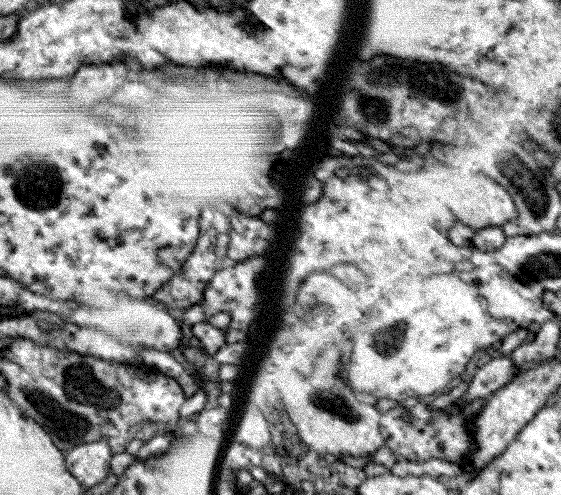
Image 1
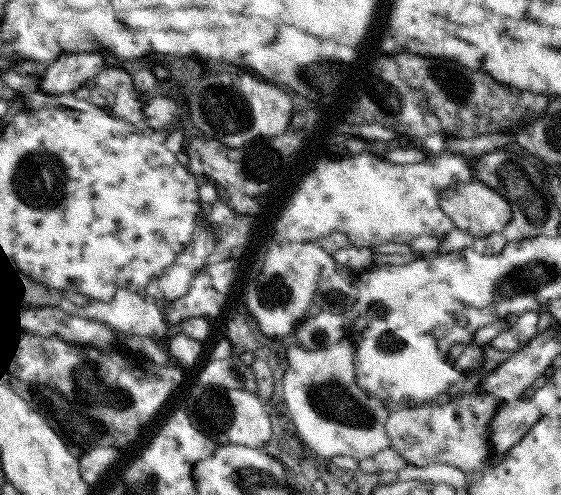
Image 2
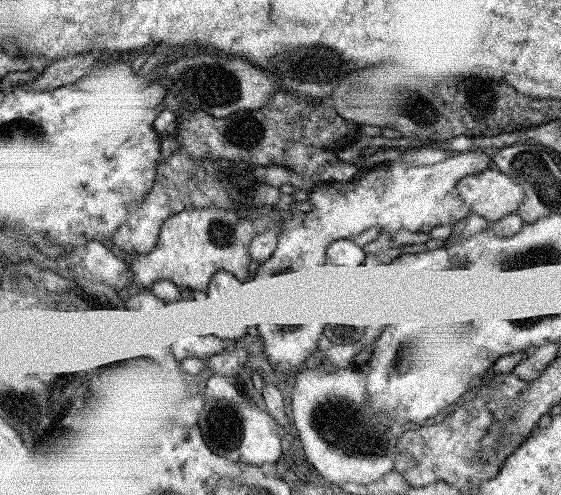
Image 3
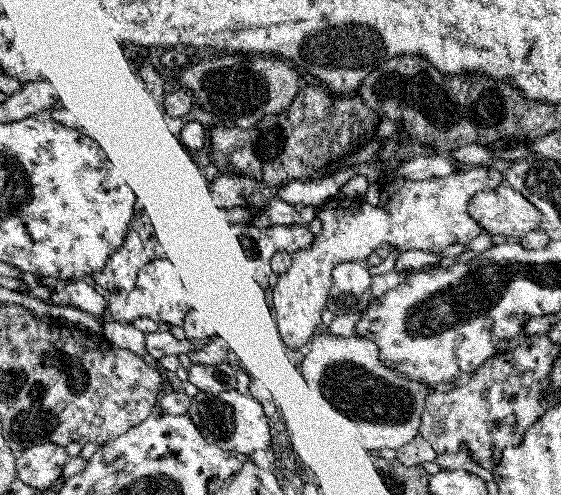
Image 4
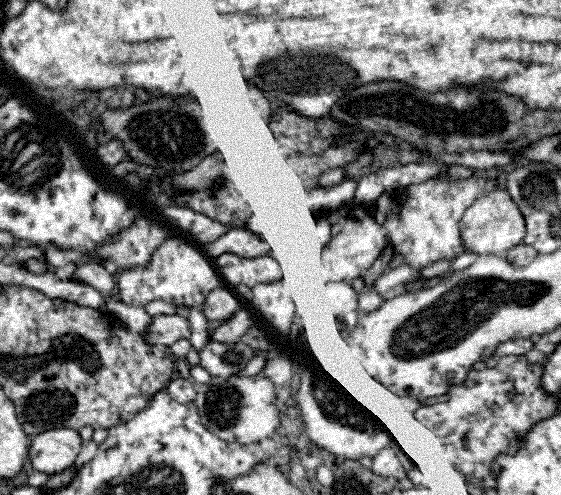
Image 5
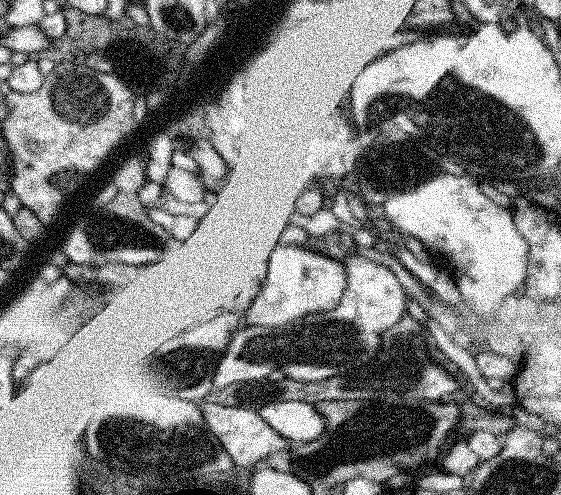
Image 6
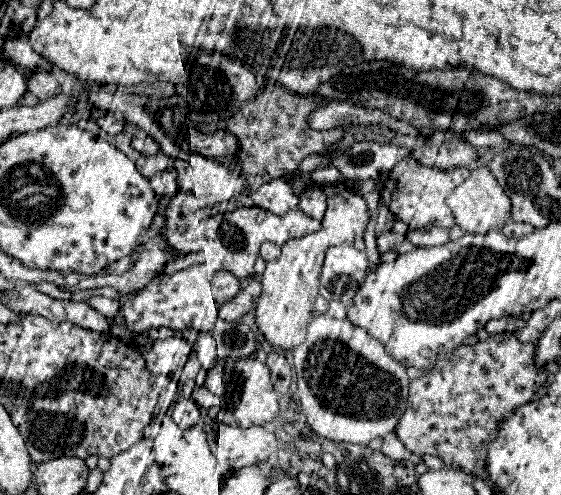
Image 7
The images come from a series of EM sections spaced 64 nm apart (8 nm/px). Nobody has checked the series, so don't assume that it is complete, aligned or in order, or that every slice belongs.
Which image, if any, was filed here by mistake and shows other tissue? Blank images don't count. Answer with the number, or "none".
6

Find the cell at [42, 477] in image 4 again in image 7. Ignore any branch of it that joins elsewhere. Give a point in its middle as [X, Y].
[61, 480]

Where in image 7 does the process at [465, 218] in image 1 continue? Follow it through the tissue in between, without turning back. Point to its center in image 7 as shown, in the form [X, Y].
[481, 206]

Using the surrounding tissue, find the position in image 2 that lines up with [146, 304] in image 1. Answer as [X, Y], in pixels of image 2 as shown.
[141, 299]

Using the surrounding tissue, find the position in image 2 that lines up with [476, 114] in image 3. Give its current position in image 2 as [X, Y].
[451, 109]

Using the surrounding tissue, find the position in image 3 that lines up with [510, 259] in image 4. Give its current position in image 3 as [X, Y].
[483, 247]

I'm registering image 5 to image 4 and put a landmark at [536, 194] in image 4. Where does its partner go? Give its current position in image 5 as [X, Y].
[533, 201]

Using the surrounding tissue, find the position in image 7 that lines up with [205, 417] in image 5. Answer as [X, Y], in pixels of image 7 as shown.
[211, 444]

